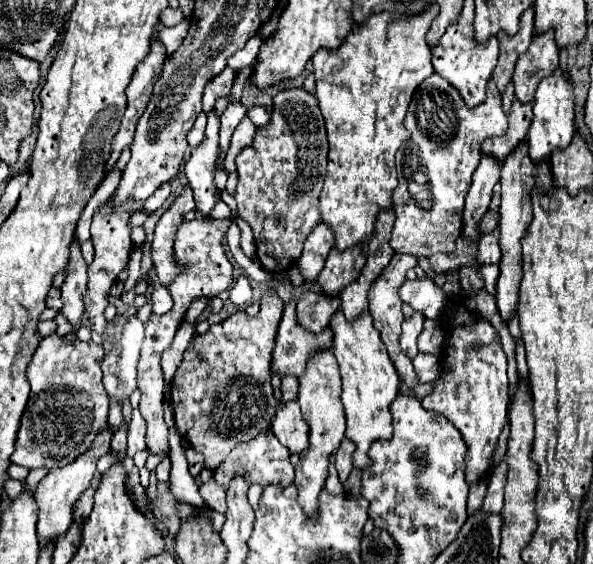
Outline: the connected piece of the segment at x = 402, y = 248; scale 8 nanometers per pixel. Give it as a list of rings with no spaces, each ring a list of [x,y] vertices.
[[[433,72],[417,86],[405,116],[405,128],[411,132],[411,138],[397,150],[399,184],[393,192],[397,220],[389,244],[395,252],[411,256],[453,252],[455,240],[461,234],[465,194],[479,166],[481,144],[489,136],[503,136],[507,128],[501,94],[491,78],[487,84],[487,100],[469,108],[457,88]]]

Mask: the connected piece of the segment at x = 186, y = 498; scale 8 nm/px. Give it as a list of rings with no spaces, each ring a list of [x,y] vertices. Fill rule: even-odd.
[[[173,464],[169,474],[169,484],[171,484],[171,494],[175,496],[175,500],[197,506],[197,508],[205,504],[199,494],[199,486],[195,478],[189,474],[189,464]]]

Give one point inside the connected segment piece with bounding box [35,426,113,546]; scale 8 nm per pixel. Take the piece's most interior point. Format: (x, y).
(57, 492)

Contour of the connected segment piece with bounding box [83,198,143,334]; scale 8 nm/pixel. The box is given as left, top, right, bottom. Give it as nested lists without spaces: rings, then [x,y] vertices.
[[[111,198],[99,208],[99,212],[93,216],[93,222],[91,222],[91,234],[93,234],[93,246],[95,246],[95,258],[93,262],[89,264],[89,282],[87,282],[87,290],[85,290],[85,296],[83,296],[83,302],[85,302],[85,308],[87,308],[87,314],[89,314],[89,320],[91,320],[91,326],[95,332],[103,334],[105,326],[107,326],[107,320],[103,316],[103,310],[105,306],[109,304],[107,296],[109,296],[109,290],[113,286],[113,282],[117,280],[117,274],[121,270],[125,270],[127,266],[127,260],[129,260],[129,250],[131,250],[131,228],[129,228],[129,216],[137,210],[143,210],[143,204],[125,204],[125,208],[121,208],[121,212],[113,212],[113,202]]]

